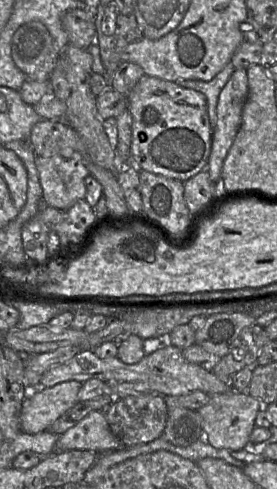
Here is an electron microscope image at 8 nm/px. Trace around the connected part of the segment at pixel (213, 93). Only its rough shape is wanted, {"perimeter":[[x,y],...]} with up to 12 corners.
{"perimeter":[[230,61],[209,81],[178,79],[179,86],[206,96],[212,136],[219,94],[237,68]]}

